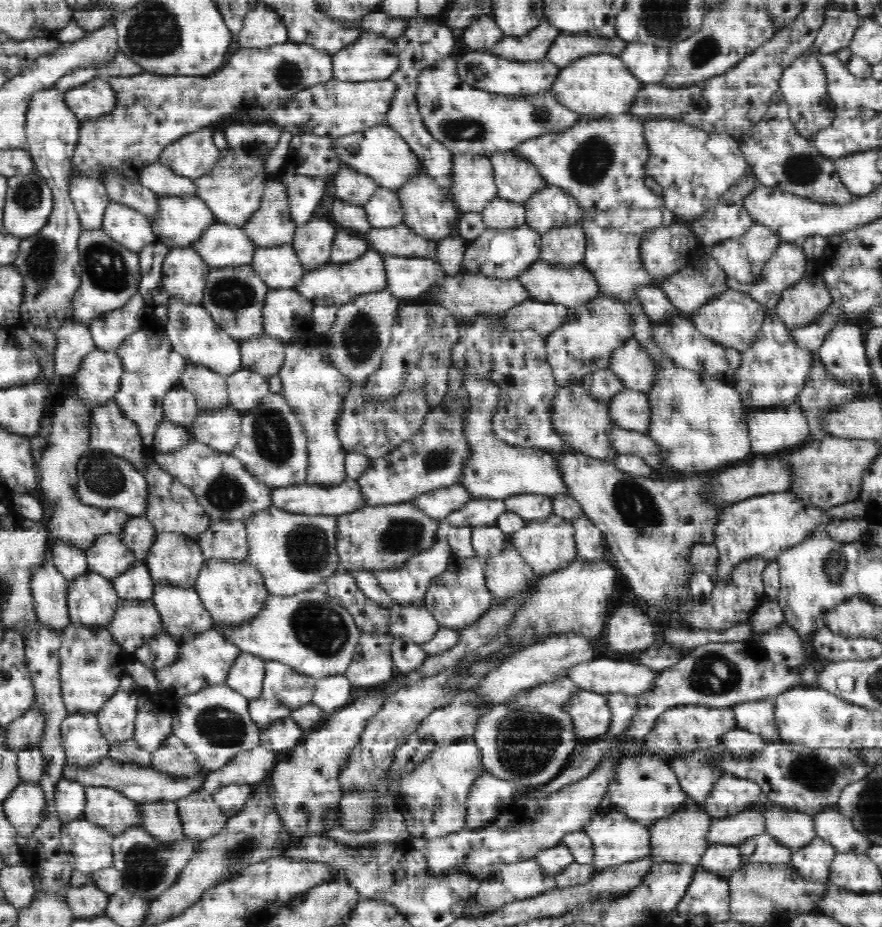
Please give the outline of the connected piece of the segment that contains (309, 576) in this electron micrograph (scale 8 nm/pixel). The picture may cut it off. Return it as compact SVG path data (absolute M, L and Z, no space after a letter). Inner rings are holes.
M270 506L248 518L245 527L247 561L258 569L269 594L284 597L312 590L339 570L336 515L310 516Z

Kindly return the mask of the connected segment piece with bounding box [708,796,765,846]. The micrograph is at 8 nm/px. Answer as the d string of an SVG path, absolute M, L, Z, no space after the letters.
M763 797L744 812L723 819L713 819L708 831L708 845L739 846L748 838L764 834Z

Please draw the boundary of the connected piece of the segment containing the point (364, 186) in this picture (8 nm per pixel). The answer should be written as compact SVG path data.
M342 164L332 177L335 196L347 203L364 206L378 190L379 184L370 176Z

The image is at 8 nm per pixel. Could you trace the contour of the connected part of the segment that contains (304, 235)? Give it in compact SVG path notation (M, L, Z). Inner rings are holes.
M312 217L310 222L297 226L291 245L306 270L331 263L332 244L338 230L326 218Z

